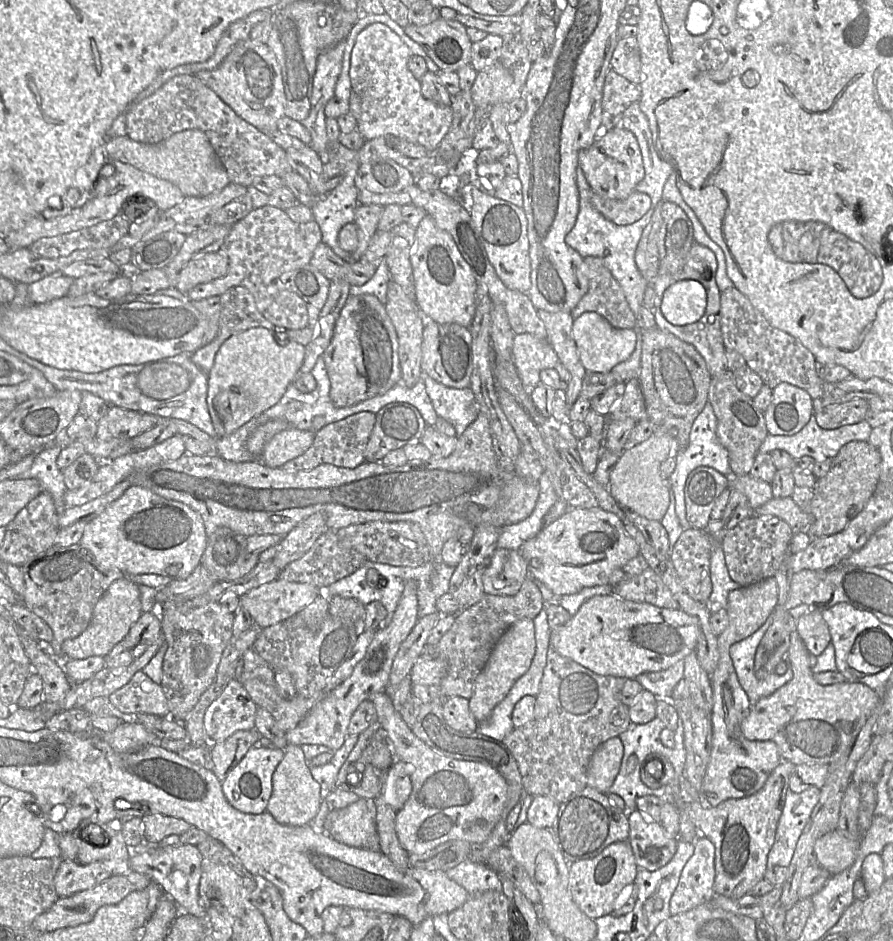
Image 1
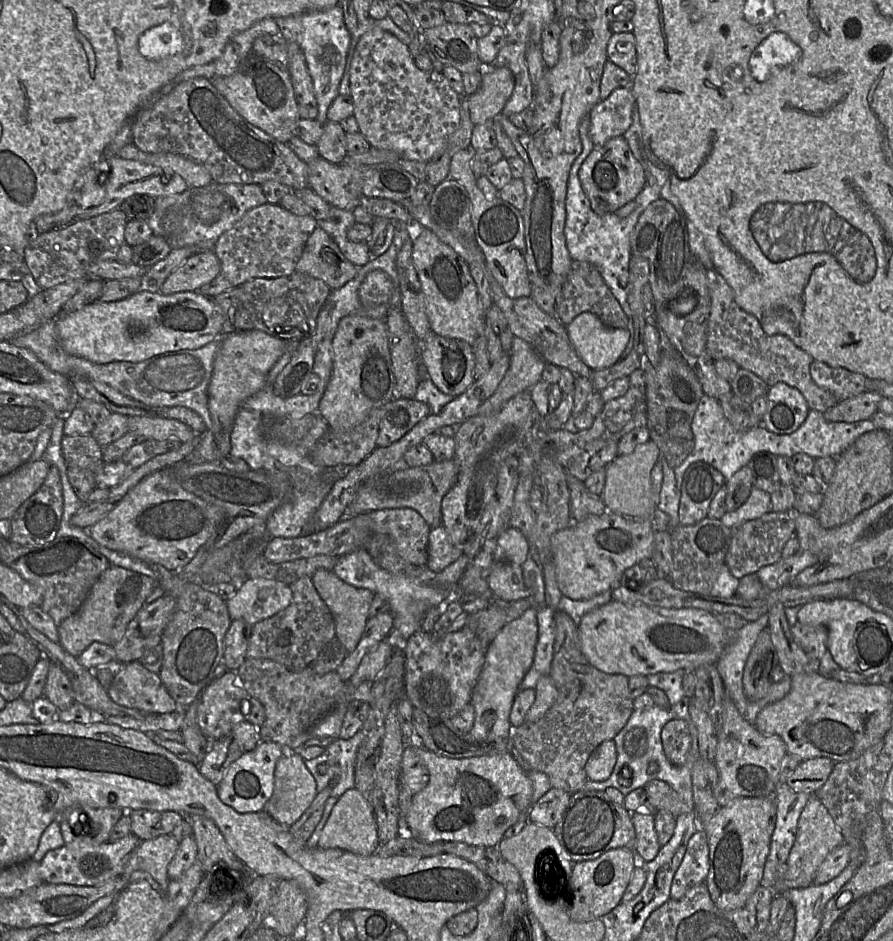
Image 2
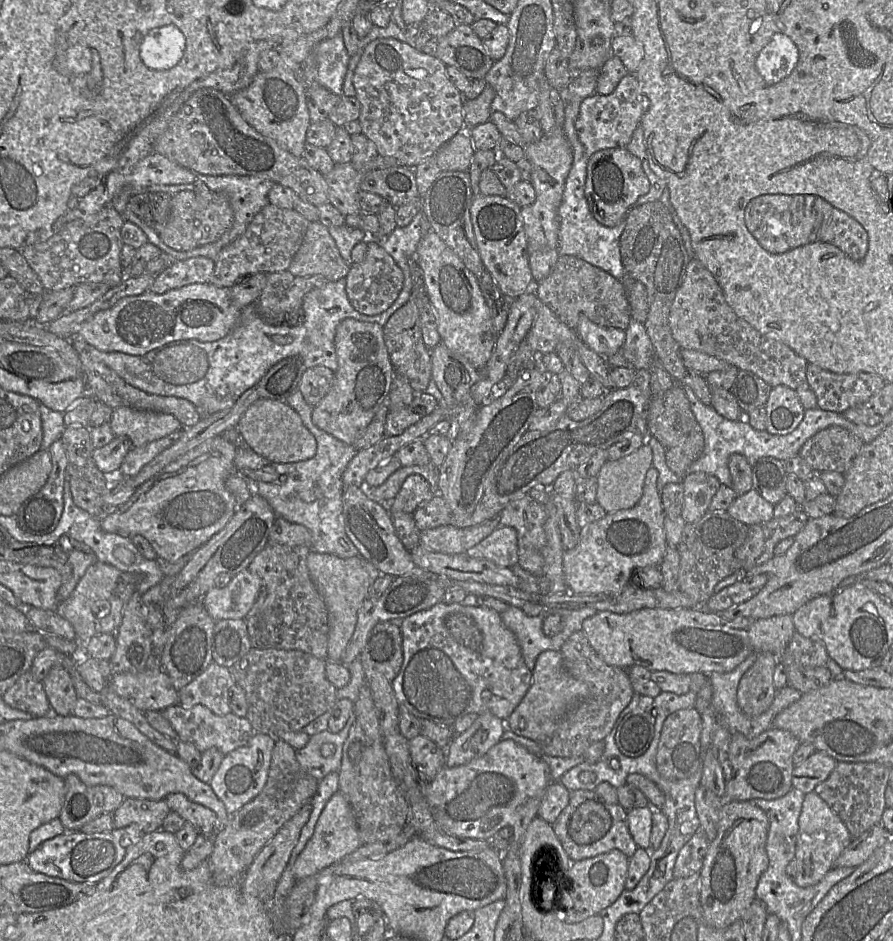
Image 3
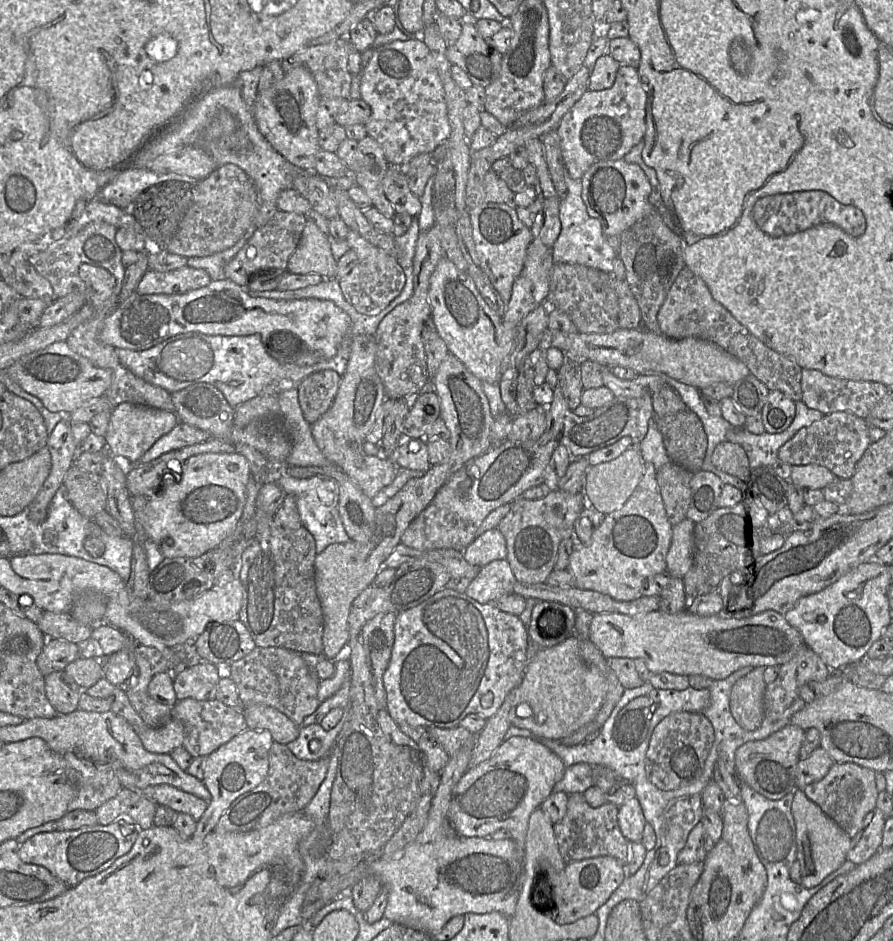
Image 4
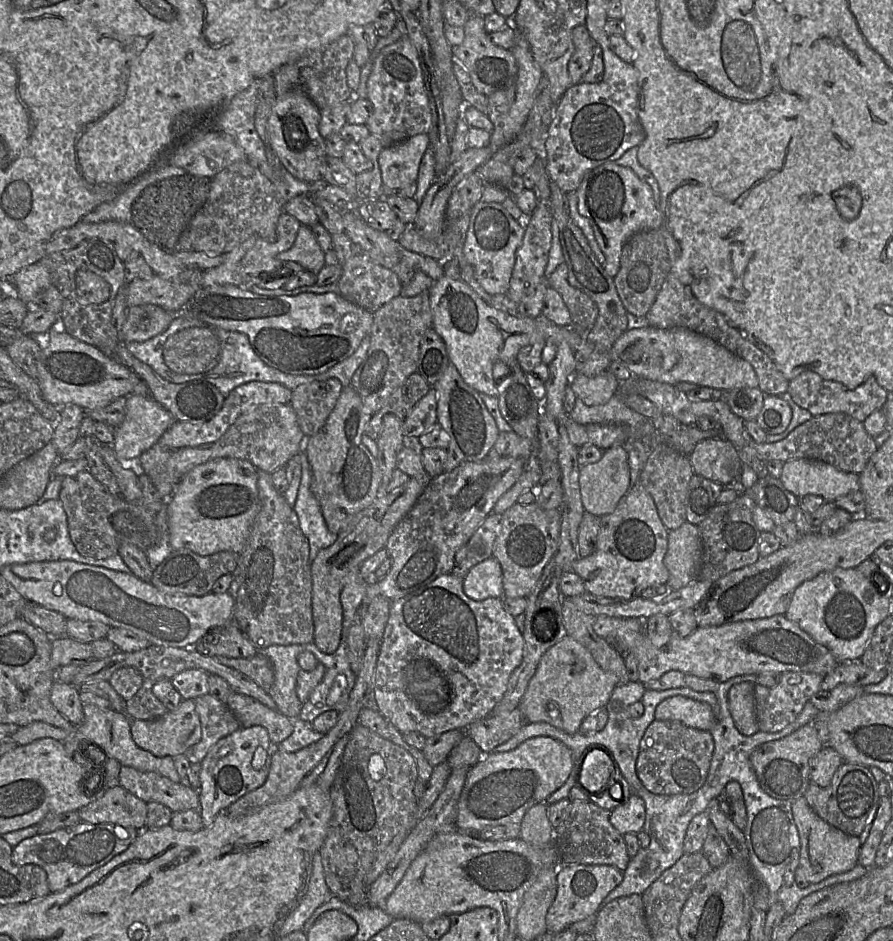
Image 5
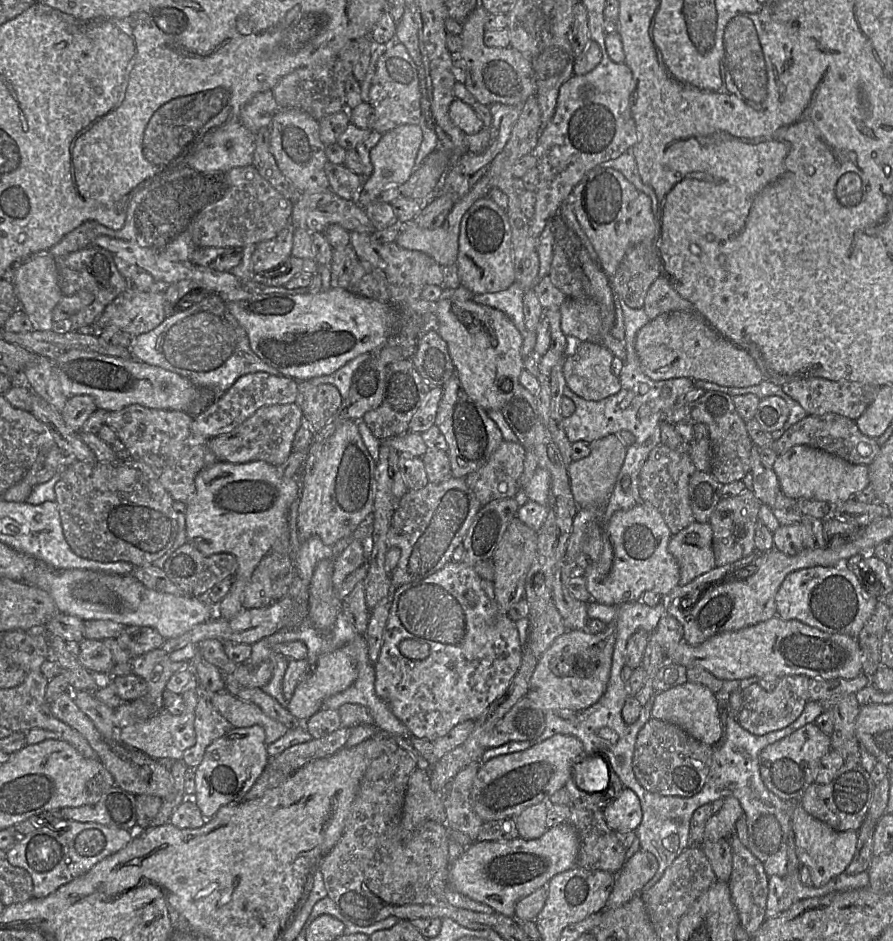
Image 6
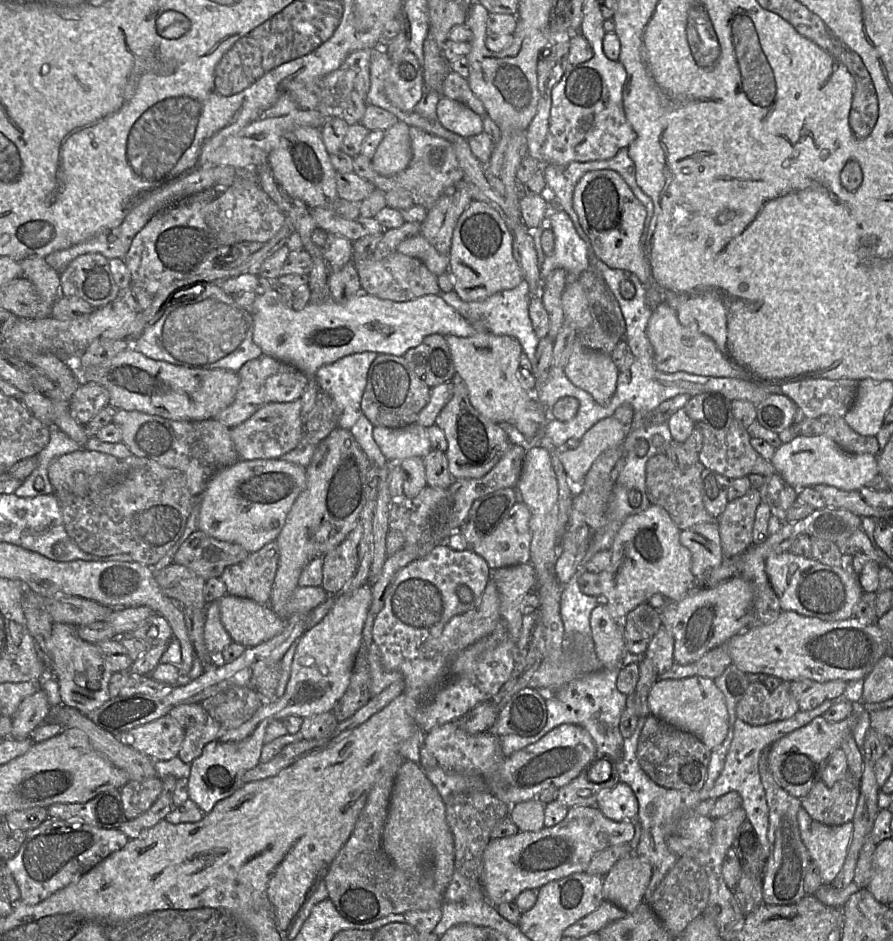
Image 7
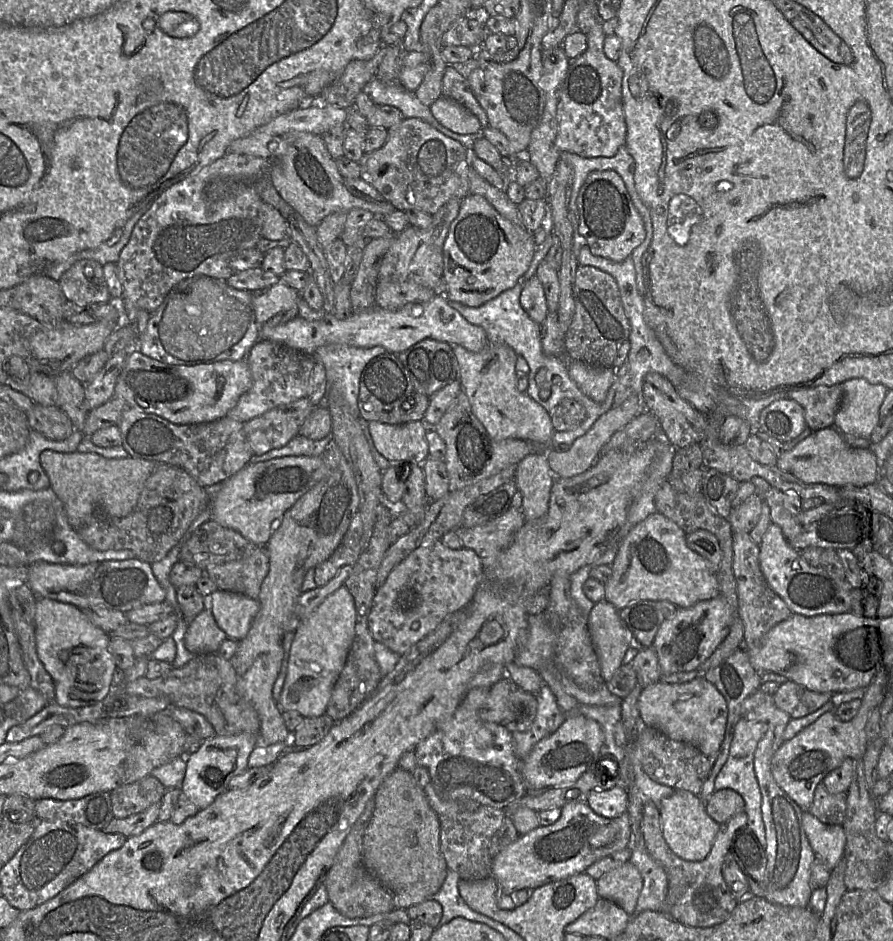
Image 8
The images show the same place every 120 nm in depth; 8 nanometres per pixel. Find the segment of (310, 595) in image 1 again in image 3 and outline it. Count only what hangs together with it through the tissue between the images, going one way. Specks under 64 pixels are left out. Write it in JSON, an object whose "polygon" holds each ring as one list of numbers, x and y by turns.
{"polygon":[[249,570,233,577,224,588,211,588,200,600,210,617,217,621,244,619,262,588,261,578]]}

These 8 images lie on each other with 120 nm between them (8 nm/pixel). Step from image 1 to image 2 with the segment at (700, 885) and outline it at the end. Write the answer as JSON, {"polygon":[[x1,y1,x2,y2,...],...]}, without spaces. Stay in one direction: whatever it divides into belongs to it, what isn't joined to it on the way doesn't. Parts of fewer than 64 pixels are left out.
{"polygon":[[699,828,689,839,681,865,677,869,671,889,670,898,677,900,686,892,704,883,709,872,709,845,706,832]]}

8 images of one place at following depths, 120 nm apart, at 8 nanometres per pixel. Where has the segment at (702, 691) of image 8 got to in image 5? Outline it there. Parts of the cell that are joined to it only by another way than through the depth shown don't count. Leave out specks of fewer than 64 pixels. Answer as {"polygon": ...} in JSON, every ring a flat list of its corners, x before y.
{"polygon":[[684,696,666,698,655,710,656,720,676,720,686,726,710,731,717,718,707,703]]}

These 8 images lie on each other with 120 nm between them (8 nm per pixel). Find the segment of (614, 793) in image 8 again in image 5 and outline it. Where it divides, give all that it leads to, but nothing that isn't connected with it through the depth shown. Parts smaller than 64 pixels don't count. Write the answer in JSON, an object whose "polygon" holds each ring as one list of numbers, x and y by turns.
{"polygon":[[632,794,629,799,611,811,609,821,622,835,642,831,646,817,644,800]]}

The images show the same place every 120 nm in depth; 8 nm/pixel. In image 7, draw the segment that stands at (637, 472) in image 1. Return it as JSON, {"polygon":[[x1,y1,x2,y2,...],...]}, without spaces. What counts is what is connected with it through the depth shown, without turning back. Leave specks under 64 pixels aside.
{"polygon":[[612,416,595,424,583,436,576,449,559,453,567,482,574,495,581,493,584,479,596,459,606,450,622,446,625,437,623,425]]}

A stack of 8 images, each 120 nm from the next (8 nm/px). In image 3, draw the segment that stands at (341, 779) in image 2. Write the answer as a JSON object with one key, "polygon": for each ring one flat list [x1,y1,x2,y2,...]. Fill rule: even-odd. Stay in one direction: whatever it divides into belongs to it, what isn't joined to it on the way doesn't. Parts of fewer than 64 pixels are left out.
{"polygon":[[353,710,341,731,332,733,325,730,310,736,305,747,295,750,301,767,319,781,331,772,339,772,343,745,354,722,355,711],[325,743,332,743,335,746,336,752,330,757,321,754,320,748]]}

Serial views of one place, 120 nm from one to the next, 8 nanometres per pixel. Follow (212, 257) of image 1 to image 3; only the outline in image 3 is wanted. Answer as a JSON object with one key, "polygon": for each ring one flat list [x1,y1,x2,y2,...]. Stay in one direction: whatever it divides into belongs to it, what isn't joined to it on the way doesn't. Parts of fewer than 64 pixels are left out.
{"polygon":[[193,257,172,261,171,264,155,276,150,291,163,294,169,290,191,284,210,283,216,262,207,257]]}

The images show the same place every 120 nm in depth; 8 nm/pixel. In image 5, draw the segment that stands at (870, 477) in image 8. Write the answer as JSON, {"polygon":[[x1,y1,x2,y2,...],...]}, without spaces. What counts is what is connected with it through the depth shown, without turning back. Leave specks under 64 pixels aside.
{"polygon":[[806,458,784,462,779,479,788,491,800,499,807,494,814,494,830,502,849,492,860,490,858,474]]}

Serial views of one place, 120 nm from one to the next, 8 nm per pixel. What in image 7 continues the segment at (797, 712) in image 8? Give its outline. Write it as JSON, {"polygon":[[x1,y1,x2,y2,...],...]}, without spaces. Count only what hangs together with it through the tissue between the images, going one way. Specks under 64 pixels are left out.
{"polygon":[[798,680,790,684,790,692,798,703,799,711,810,711,825,701,841,699,846,687,847,682,842,680]]}

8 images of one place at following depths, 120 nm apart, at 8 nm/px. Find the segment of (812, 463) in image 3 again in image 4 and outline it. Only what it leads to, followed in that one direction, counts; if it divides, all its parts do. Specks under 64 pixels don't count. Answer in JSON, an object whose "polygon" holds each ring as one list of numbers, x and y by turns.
{"polygon":[[834,412,813,422,810,426,801,428,790,440,782,445,778,451,779,460,790,465,817,464,829,469,840,479,851,479,857,462,871,443,867,422,850,412]]}

